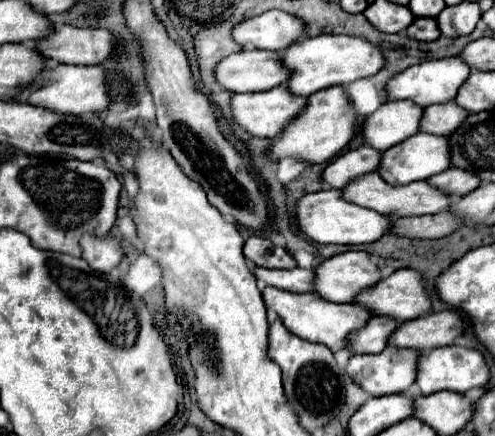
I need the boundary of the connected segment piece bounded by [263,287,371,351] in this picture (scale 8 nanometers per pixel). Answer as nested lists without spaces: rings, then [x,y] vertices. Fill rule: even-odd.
[[[265,287],[263,289],[263,301],[265,301],[267,307],[271,307],[277,313],[281,323],[293,335],[297,335],[301,339],[307,339],[311,343],[323,343],[331,351],[343,349],[347,333],[363,327],[363,323],[367,323],[367,319],[371,317],[371,313],[367,313],[365,307],[359,307],[355,303],[337,305],[337,303],[325,301],[319,295],[313,295],[313,293],[291,293],[291,291],[275,289],[275,287]]]

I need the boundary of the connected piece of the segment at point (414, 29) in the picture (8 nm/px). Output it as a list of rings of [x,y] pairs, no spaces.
[[[417,17],[411,27],[407,29],[407,35],[411,39],[417,39],[417,41],[435,41],[439,39],[439,29],[437,29],[437,23],[435,19],[427,19],[427,17]]]

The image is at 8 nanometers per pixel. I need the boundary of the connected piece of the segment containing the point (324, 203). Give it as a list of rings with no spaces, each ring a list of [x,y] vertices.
[[[337,189],[303,195],[297,201],[295,215],[297,215],[297,227],[309,239],[345,239],[345,241],[315,241],[315,243],[323,243],[323,245],[329,245],[329,243],[333,243],[333,245],[337,245],[337,243],[345,243],[345,245],[371,243],[371,241],[377,241],[387,231],[387,227],[391,227],[391,219],[387,219],[385,215],[379,215],[371,209],[343,201],[341,193]]]

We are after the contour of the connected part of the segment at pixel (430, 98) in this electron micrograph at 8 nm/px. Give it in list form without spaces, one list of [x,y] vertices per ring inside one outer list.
[[[451,57],[451,59],[437,59],[437,61],[425,61],[413,67],[407,67],[403,73],[397,73],[393,79],[387,81],[387,97],[401,101],[401,99],[409,99],[419,107],[429,107],[435,103],[443,103],[443,101],[453,101],[455,91],[461,87],[461,83],[465,83],[467,75],[471,73],[471,69],[459,59],[459,57]]]

